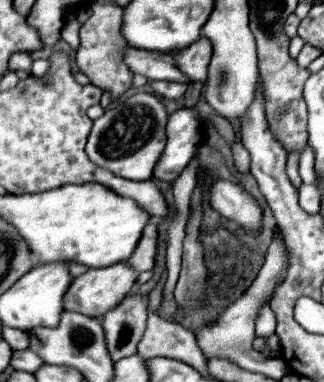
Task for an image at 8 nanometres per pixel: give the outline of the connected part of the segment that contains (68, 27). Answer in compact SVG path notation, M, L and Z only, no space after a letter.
M75 18L75 20L69 20L65 26L63 26L63 30L61 30L61 38L75 50L77 46L79 46L79 20Z

